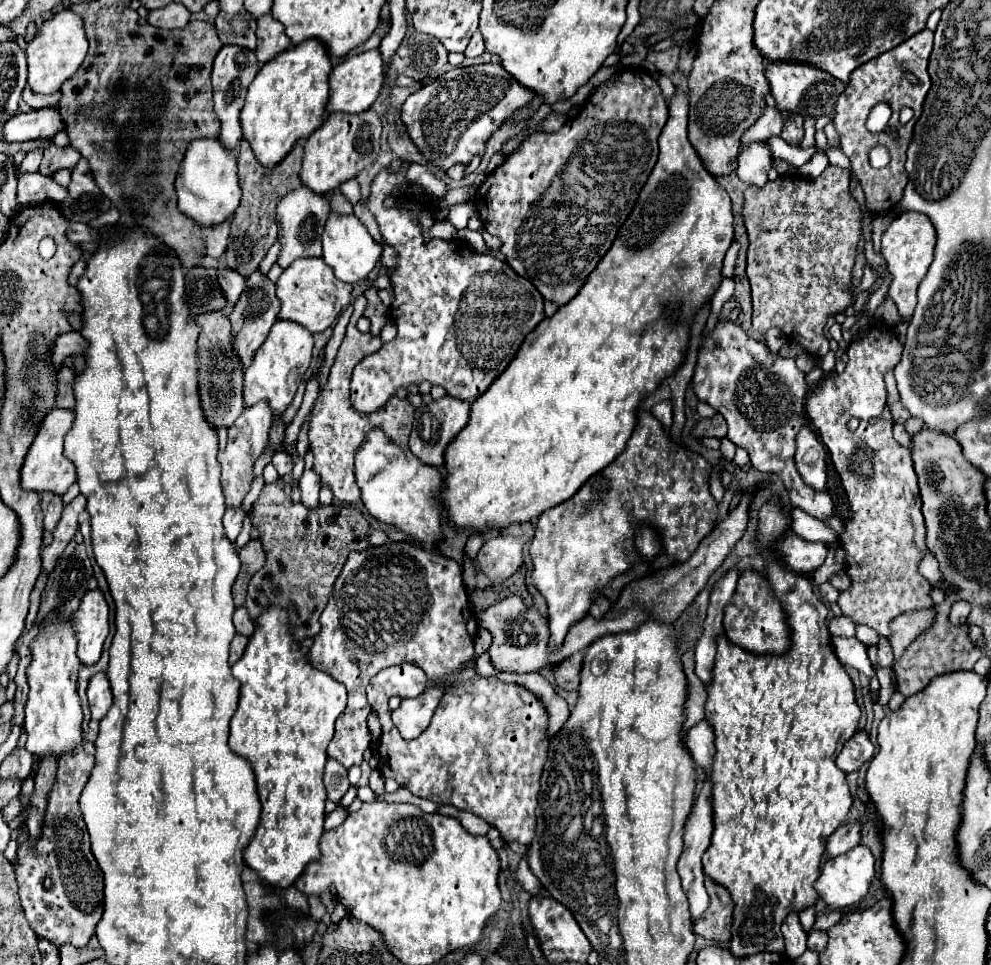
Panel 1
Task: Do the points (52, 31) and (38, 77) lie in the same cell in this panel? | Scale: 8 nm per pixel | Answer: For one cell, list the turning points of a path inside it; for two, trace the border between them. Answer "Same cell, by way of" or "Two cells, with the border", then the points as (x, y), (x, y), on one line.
Same cell, by way of (50, 55)

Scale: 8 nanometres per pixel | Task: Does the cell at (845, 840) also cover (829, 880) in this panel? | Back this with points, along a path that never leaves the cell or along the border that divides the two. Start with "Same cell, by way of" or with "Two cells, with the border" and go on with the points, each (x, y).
Two cells, with the border (830, 857), (840, 856), (841, 854), (844, 854), (845, 852), (849, 852), (849, 850), (856, 848), (860, 844)

